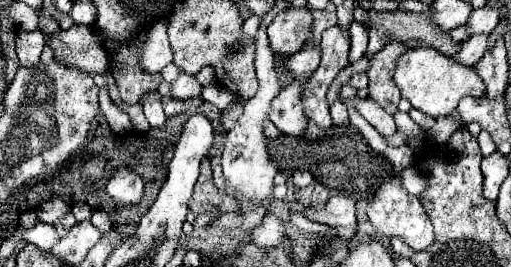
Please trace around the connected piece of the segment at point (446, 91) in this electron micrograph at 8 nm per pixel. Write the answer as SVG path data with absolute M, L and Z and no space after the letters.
M412 48L404 52L394 70L394 84L400 88L402 96L412 104L412 108L432 118L452 114L460 98L464 96L482 98L486 94L486 86L482 78L474 72L474 68L456 64L452 62L452 58L442 56L440 52L430 50L430 48Z

